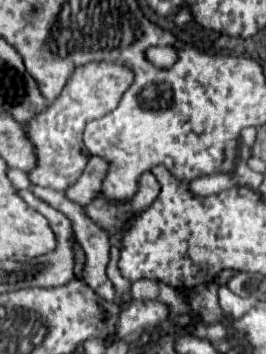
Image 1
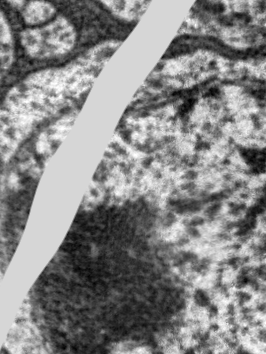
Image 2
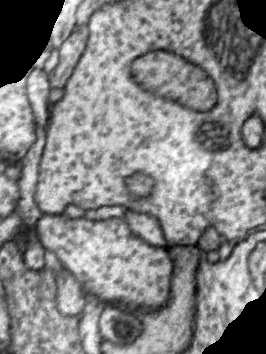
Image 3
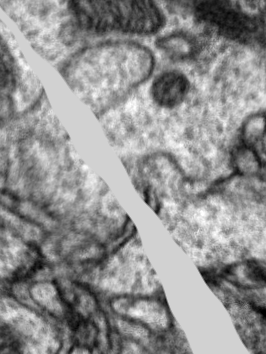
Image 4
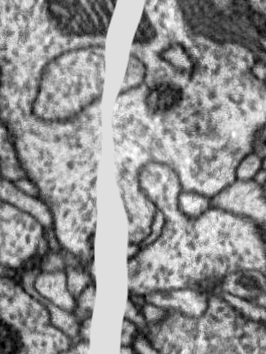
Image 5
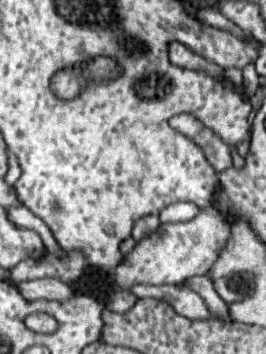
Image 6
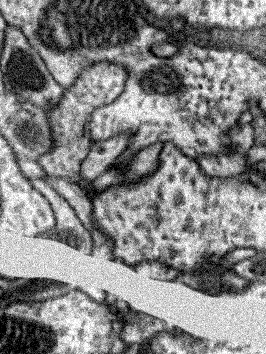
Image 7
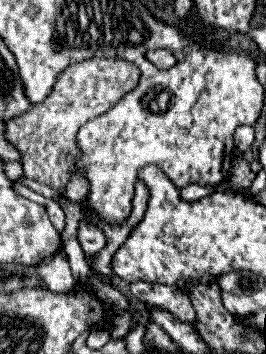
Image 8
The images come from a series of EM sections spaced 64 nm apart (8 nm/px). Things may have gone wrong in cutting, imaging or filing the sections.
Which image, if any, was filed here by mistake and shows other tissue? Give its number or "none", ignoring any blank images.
2

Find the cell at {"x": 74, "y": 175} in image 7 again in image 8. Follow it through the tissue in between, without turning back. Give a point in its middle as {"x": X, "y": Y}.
{"x": 47, "y": 136}

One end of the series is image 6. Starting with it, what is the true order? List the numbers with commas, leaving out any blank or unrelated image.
6, 3, 5, 4, 8, 1, 7

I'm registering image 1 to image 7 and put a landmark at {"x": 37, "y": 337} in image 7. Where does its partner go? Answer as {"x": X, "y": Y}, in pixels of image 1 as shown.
{"x": 41, "y": 321}

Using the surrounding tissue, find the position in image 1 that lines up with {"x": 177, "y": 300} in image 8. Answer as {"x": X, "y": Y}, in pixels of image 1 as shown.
{"x": 174, "y": 302}

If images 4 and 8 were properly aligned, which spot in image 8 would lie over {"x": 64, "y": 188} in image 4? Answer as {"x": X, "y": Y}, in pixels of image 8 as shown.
{"x": 77, "y": 177}

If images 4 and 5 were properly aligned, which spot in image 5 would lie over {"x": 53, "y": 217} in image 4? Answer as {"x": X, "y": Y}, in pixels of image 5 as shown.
{"x": 68, "y": 201}

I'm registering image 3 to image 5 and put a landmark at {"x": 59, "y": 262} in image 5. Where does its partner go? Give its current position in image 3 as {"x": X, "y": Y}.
{"x": 26, "y": 182}

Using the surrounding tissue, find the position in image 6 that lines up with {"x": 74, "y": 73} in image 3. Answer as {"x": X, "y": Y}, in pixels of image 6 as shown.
{"x": 17, "y": 152}

